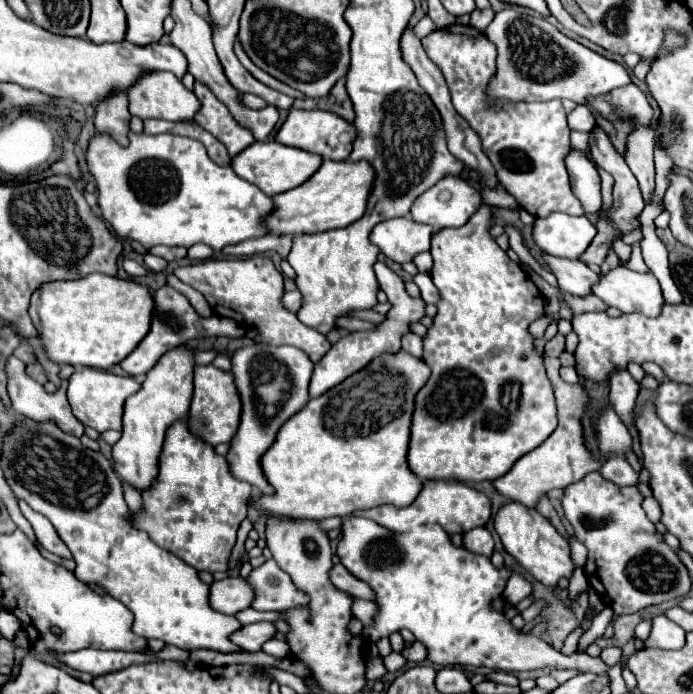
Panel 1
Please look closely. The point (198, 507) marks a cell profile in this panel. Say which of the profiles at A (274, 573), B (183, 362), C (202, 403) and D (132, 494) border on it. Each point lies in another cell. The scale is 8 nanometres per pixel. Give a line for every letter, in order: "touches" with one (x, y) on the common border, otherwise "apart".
A: apart
B: touches (160, 451)
C: touches (196, 435)
D: touches (141, 503)

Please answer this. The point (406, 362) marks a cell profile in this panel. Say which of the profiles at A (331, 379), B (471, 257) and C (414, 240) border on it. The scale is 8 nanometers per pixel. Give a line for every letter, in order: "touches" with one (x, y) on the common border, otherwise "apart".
A: touches (355, 372)
B: touches (411, 422)
C: apart

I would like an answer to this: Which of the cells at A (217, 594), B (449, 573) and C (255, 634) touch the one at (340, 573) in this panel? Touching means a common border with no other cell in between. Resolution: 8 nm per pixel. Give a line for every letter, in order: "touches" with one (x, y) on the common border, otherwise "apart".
A: apart
B: touches (358, 579)
C: apart

